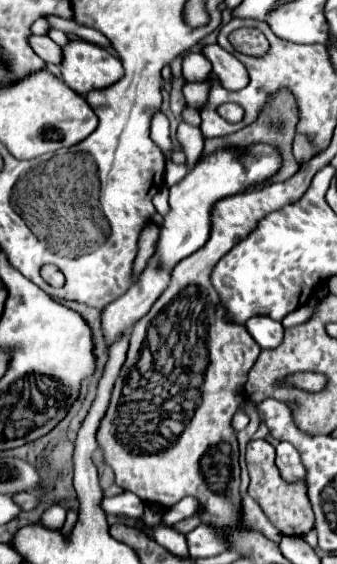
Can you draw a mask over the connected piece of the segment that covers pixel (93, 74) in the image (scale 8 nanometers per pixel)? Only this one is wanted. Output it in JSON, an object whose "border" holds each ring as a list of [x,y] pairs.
{"border":[[[71,40],[63,48],[61,64],[63,82],[77,94],[87,96],[91,90],[101,90],[123,78],[121,60],[105,48],[83,40]]]}

